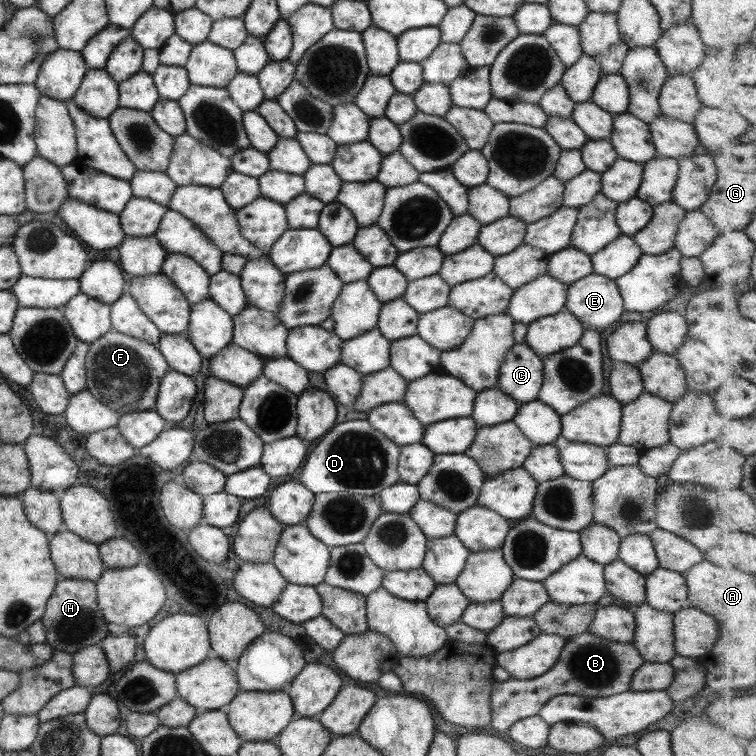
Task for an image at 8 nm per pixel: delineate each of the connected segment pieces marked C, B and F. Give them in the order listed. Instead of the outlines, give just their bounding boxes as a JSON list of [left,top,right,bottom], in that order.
[[495,343,542,404],[489,633,644,732],[84,330,169,415]]

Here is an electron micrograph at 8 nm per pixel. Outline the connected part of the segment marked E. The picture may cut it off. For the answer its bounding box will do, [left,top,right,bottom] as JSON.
[563,273,623,330]

